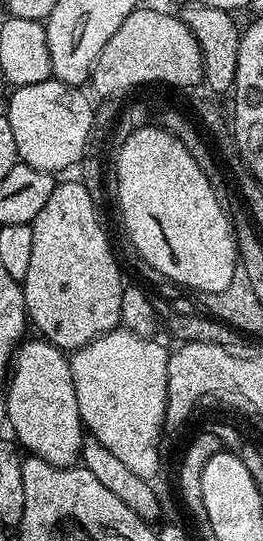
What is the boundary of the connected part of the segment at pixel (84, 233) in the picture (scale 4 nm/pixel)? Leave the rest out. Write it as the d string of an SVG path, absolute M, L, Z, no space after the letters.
M79 180L59 181L52 196L40 208L36 220L30 223L32 228L32 256L28 260L28 276L20 283L26 317L29 325L39 330L41 337L63 352L73 352L88 345L109 330L119 329L120 300L124 289L122 274L118 271L118 258L110 247L110 238L102 227L102 218L98 215L100 206L92 202L88 188Z

